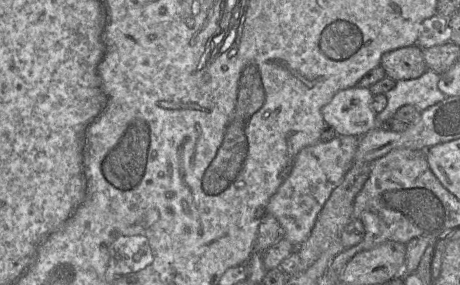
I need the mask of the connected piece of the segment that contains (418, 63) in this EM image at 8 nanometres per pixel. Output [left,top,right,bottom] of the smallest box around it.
[380,45,428,81]

